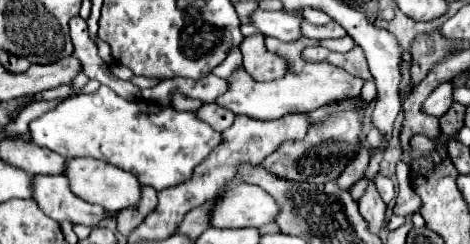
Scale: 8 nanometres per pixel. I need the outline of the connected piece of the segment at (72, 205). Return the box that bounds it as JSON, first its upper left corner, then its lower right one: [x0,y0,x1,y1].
[33,175,109,227]

